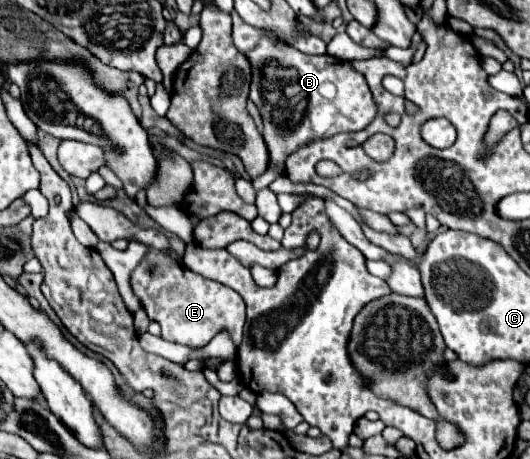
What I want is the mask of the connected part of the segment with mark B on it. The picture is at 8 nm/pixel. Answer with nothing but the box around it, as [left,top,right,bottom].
[246,38,378,174]

